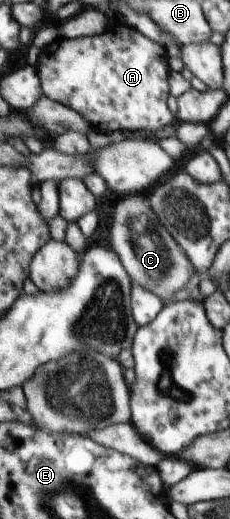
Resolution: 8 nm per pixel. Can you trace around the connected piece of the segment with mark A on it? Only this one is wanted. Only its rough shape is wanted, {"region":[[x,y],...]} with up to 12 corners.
{"region":[[129,25],[57,38],[43,95],[103,133],[176,122],[168,51]]}

